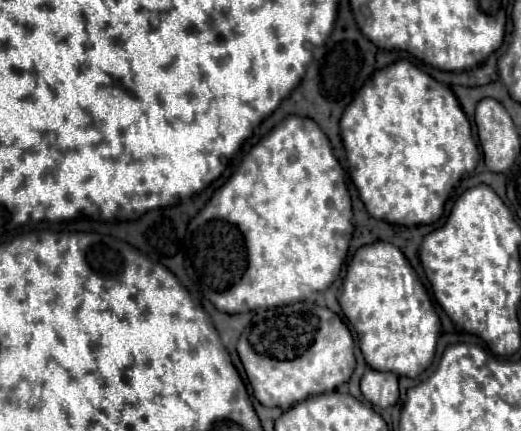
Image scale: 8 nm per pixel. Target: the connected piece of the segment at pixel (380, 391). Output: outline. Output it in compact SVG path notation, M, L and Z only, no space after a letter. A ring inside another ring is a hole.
M367 370L365 376L361 378L361 392L373 406L379 408L393 406L399 400L397 376L391 372Z

